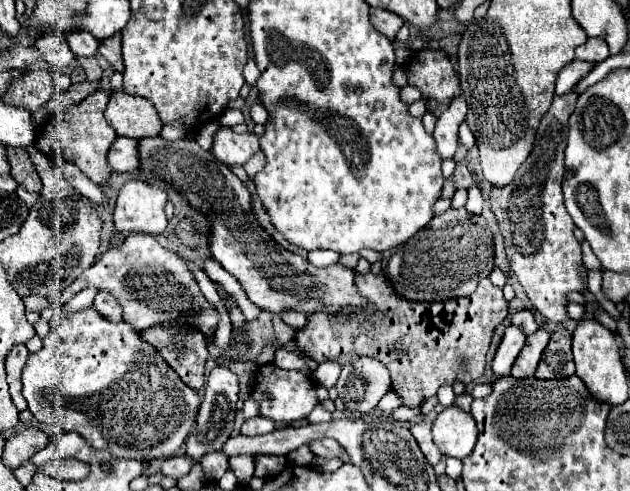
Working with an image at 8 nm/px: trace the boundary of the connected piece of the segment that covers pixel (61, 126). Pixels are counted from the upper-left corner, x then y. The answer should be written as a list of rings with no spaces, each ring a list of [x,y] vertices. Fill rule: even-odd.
[[[98,90],[96,94],[88,96],[80,104],[66,108],[64,112],[58,112],[52,118],[50,126],[44,130],[44,134],[40,134],[36,140],[36,148],[40,152],[76,164],[94,184],[106,184],[110,176],[110,168],[106,164],[106,152],[112,146],[116,132],[104,120],[104,108],[108,104],[108,96],[110,96],[108,92]]]

